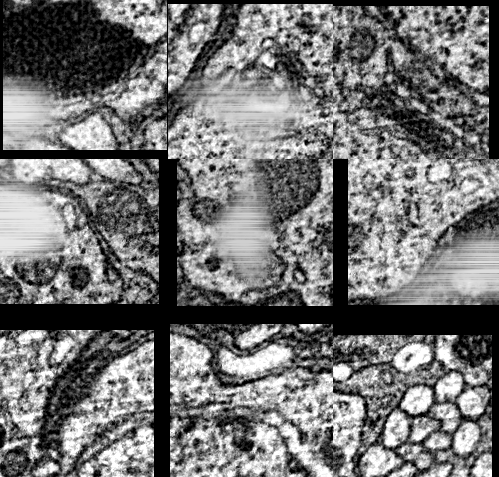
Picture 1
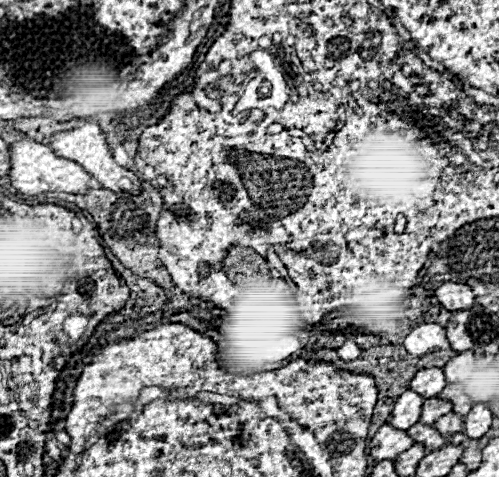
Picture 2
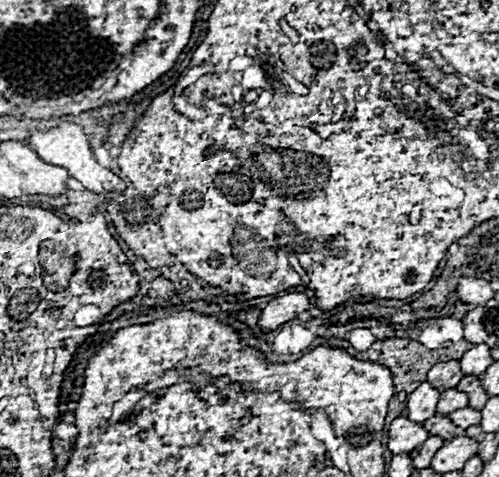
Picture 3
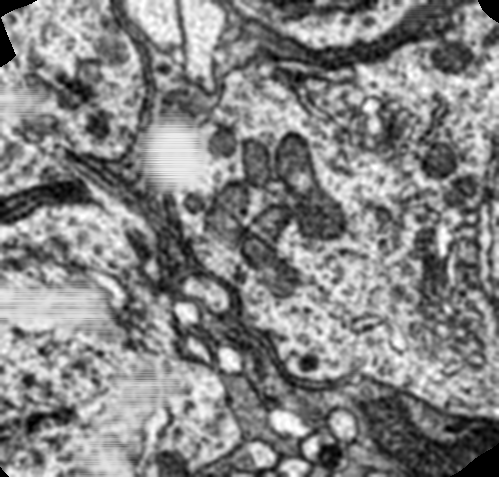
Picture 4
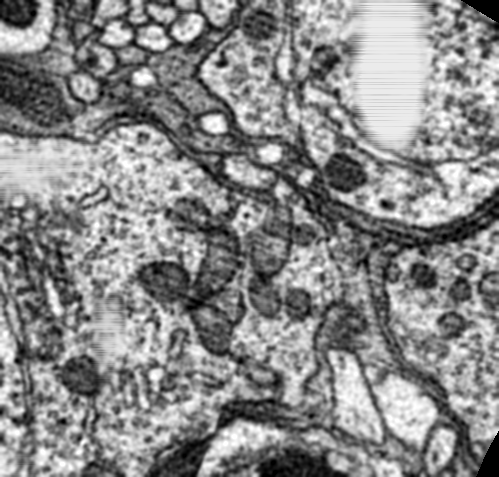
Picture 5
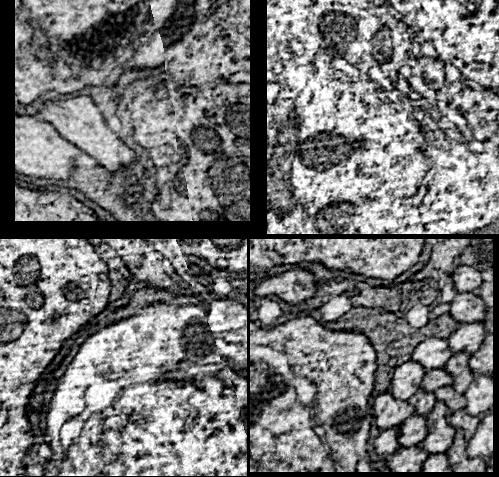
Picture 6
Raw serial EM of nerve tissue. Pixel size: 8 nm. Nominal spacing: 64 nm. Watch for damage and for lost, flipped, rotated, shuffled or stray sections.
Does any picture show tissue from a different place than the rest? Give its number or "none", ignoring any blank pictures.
none

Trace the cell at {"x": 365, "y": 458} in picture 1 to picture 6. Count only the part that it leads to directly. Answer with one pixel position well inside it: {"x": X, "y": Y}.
{"x": 390, "y": 413}

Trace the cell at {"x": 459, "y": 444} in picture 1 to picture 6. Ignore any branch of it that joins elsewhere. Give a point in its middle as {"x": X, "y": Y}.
{"x": 483, "y": 395}

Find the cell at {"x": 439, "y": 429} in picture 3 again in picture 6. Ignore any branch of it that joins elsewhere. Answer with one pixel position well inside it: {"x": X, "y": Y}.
{"x": 424, "y": 401}

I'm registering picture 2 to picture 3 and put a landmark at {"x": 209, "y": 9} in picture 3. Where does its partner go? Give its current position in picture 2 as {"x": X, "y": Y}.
{"x": 222, "y": 4}

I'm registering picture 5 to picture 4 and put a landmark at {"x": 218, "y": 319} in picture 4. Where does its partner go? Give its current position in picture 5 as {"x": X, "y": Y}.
{"x": 239, "y": 155}

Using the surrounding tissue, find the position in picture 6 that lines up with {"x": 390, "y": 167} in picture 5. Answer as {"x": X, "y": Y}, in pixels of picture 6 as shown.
{"x": 163, "y": 370}

